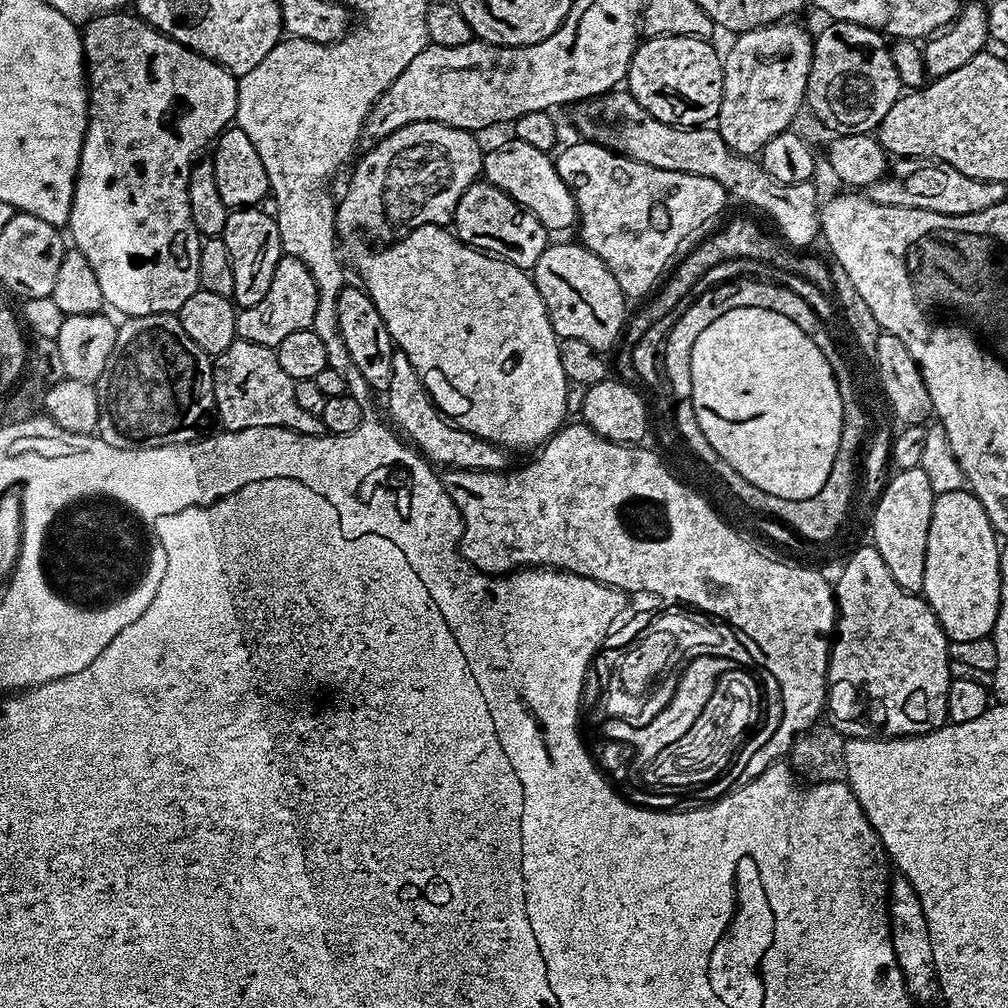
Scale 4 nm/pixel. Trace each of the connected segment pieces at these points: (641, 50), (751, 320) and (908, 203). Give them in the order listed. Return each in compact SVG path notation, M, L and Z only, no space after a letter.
M653 36L645 39L632 55L627 91L658 122L679 128L695 128L715 121L724 89L721 53L698 36Z
M732 312L728 320L719 320L718 326L708 328L704 337L696 344L696 356L693 364L692 381L696 384L696 391L690 394L694 414L698 418L698 426L702 426L702 434L706 436L706 442L714 446L714 450L729 466L746 482L758 486L758 490L766 490L766 494L774 494L778 498L790 498L791 500L805 500L822 486L830 478L830 470L834 466L834 458L838 454L838 442L842 434L842 422L844 411L840 396L838 382L831 373L824 376L824 360L816 360L816 352L808 352L808 344L800 344L800 336L792 336L792 328L784 328L784 320L768 320L768 312Z
M905 156L895 161L896 165L889 167L886 178L881 178L867 189L868 199L879 204L902 206L930 210L947 216L961 216L971 212L981 212L995 204L1005 203L1006 190L1004 184L986 182L966 178L966 174L958 174L954 166L941 160L927 160L921 156Z

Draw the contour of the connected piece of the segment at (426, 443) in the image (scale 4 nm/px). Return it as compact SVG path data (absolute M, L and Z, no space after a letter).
M393 351L390 386L386 399L388 399L388 412L392 415L391 423L411 441L416 451L433 465L444 468L465 468L479 472L499 472L505 467L505 449L457 428L453 421L442 415L440 409L433 404L428 391L424 389L424 383L420 380L419 374L414 370L405 352Z

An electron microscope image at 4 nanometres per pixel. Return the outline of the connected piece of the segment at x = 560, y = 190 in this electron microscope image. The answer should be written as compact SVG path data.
M509 138L505 144L484 152L484 167L482 176L487 183L498 186L514 202L518 202L528 212L532 212L547 228L549 233L564 232L577 223L576 193L558 178L556 161L542 150L534 150L534 146L526 142Z

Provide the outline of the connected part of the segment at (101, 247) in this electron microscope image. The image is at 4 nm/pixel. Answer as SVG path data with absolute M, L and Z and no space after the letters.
M121 10L107 16L96 16L83 25L84 62L88 82L88 129L84 135L84 145L80 155L80 165L76 171L76 185L72 195L72 209L68 219L67 231L72 231L71 243L82 254L86 254L86 262L94 266L94 274L98 274L98 286L102 286L104 303L110 309L117 308L125 312L125 317L149 316L166 312L179 313L186 298L193 296L200 288L198 278L198 254L200 253L201 237L192 225L190 218L190 202L188 201L188 175L194 161L197 159L199 148L213 143L216 137L229 127L230 121L236 114L237 77L227 72L221 64L207 60L202 54L174 42L164 36L156 28L151 28L139 16Z

